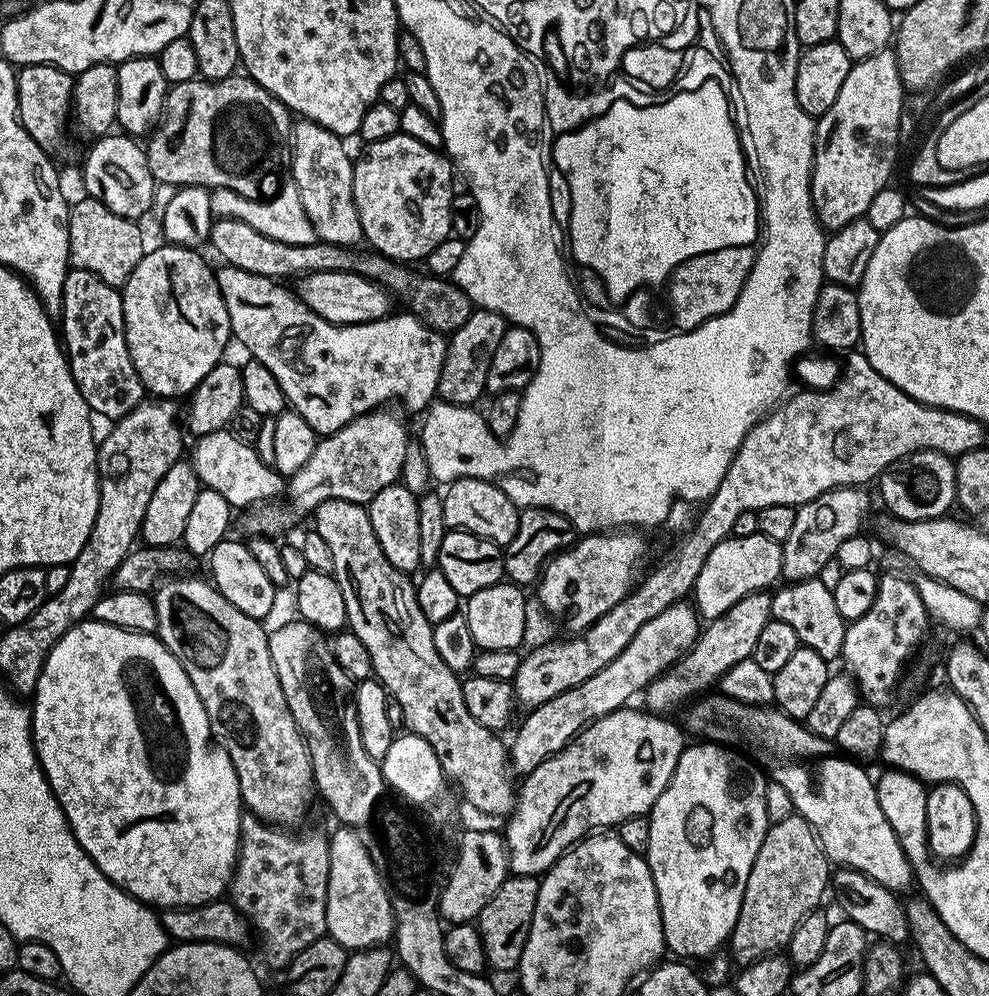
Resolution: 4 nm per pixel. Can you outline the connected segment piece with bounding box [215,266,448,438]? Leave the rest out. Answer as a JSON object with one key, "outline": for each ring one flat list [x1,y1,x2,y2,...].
{"outline":[[227,266,217,267,215,273,226,302,226,314,230,318,235,343,237,340,249,352,247,355,251,359,262,362,262,366,278,378,278,386,282,386,291,411,306,418,317,437,333,436,351,420,375,412,392,402,388,400,396,400,399,396,427,402,437,399,438,378,442,374,442,364,446,362,448,342,445,333,427,328,411,312,400,310,400,313,397,311,365,324,331,324,310,311,295,291,287,292,283,283]]}

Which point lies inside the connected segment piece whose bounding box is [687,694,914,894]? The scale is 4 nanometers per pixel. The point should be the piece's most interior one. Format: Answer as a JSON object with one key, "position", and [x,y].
{"position":[833,792]}

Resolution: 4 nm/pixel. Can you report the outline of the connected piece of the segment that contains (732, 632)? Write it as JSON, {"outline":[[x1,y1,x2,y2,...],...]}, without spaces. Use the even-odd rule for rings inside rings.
{"outline":[[765,590,746,594,742,602,734,602,717,620,709,620,703,625,699,638,679,662,663,672,654,682,650,682,642,693,643,707,653,714,672,714,676,704,683,700,692,702,711,686,719,685,720,678,730,666,751,657,766,622,772,619,772,592]]}

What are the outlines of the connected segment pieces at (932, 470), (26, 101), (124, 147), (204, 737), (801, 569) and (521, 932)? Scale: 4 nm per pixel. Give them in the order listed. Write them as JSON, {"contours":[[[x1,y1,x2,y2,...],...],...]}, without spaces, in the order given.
{"contours":[[[915,452,903,456,894,462,879,477,880,492,884,495,884,504,892,511,897,520,938,520,949,515,956,504,956,461,942,452]],[[26,65,16,74,18,86,18,114,26,134,34,138,38,146,42,146,49,154,64,144,64,131,70,124,70,113,74,108,74,76,54,65]],[[109,134,101,136,88,152,84,160,84,188,89,197,122,214,128,220,139,221,152,208,158,185,148,165,148,154,140,148,135,139,128,134]],[[91,618,80,621,48,651,42,674,36,683,36,691,30,700,30,711,32,742,36,746,40,769,46,774,48,785,58,798,76,841,82,846,84,853,96,863,98,870,106,874,106,878,110,878,137,900,149,906,160,904,161,909,198,906,221,899,229,891,236,869,236,855,240,849,242,801,238,778,228,753,223,750,212,752,212,728,208,724,206,710,198,698,198,690,194,690,186,670,159,636,146,632,127,632,118,626,103,624,101,620]],[[864,486,835,488,826,494,818,494,818,498,796,508,794,526,782,545,780,574,785,581,815,580,819,577,822,566,835,560,838,546,842,546,846,538,855,536,861,531,860,523,864,520,864,512,872,508,868,491,869,489]],[[512,874,502,882,502,886,498,886,498,894,494,894,490,902,486,902,478,917,478,927,489,969,512,973,519,969,522,950,530,934,530,922,534,922,534,906,538,906,539,889,540,880,537,877]]]}

